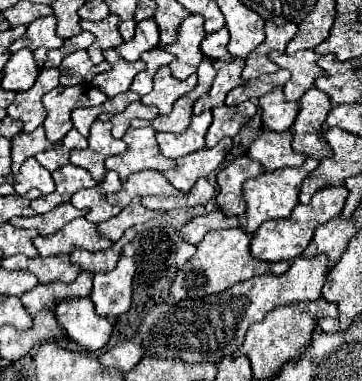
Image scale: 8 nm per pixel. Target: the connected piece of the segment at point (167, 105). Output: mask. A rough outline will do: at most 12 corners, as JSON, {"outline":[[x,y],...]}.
{"outline":[[170,67],[154,75],[154,89],[140,101],[170,113],[178,97],[190,93],[196,75],[172,77]]}

